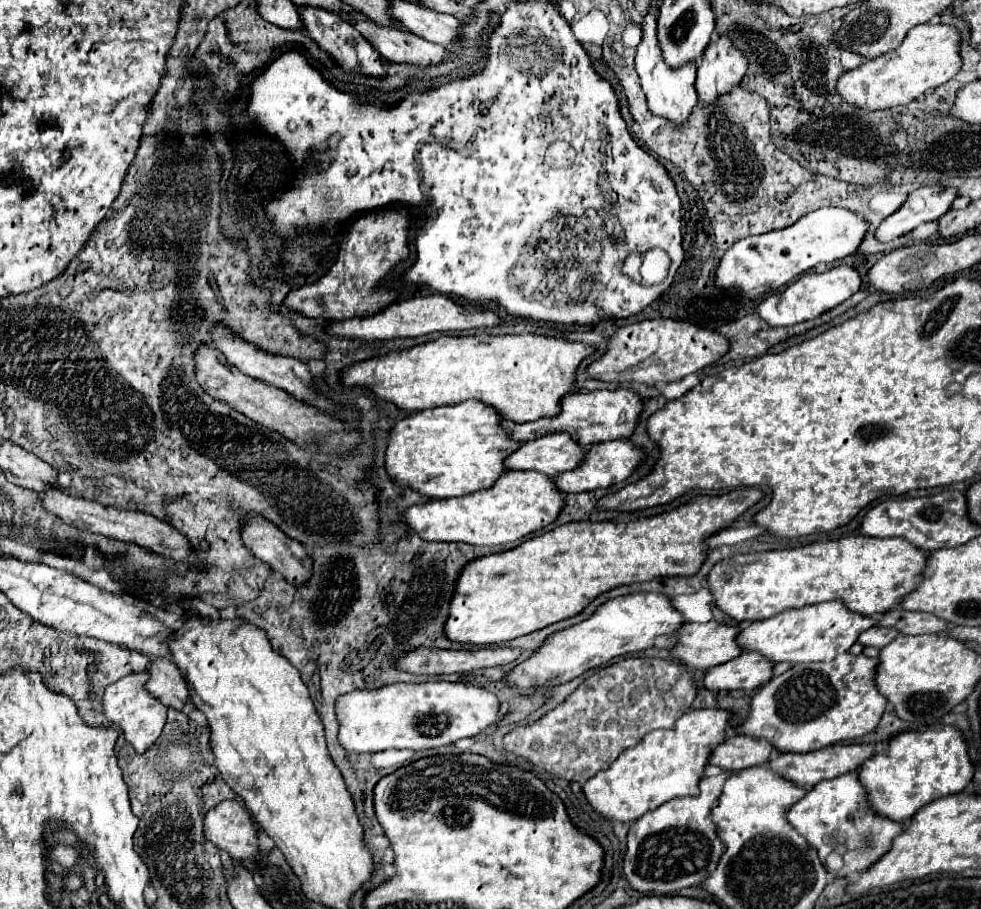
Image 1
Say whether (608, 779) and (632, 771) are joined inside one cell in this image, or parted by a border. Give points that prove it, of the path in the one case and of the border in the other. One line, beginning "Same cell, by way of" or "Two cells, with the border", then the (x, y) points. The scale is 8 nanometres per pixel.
Same cell, by way of (622, 765)

